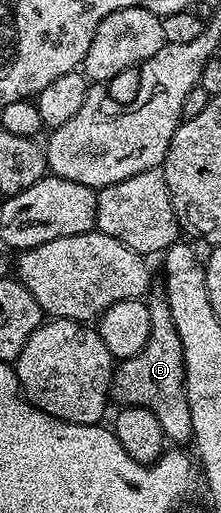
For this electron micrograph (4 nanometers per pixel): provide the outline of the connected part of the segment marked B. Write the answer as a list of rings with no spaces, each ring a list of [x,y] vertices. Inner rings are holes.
[[[159,296],[148,303],[151,312],[151,336],[147,344],[135,356],[124,359],[113,371],[114,399],[121,406],[142,406],[155,412],[155,420],[163,428],[166,439],[173,444],[188,443],[193,436],[191,428],[191,404],[187,404],[185,391],[185,361],[179,332],[172,320],[169,303]]]

